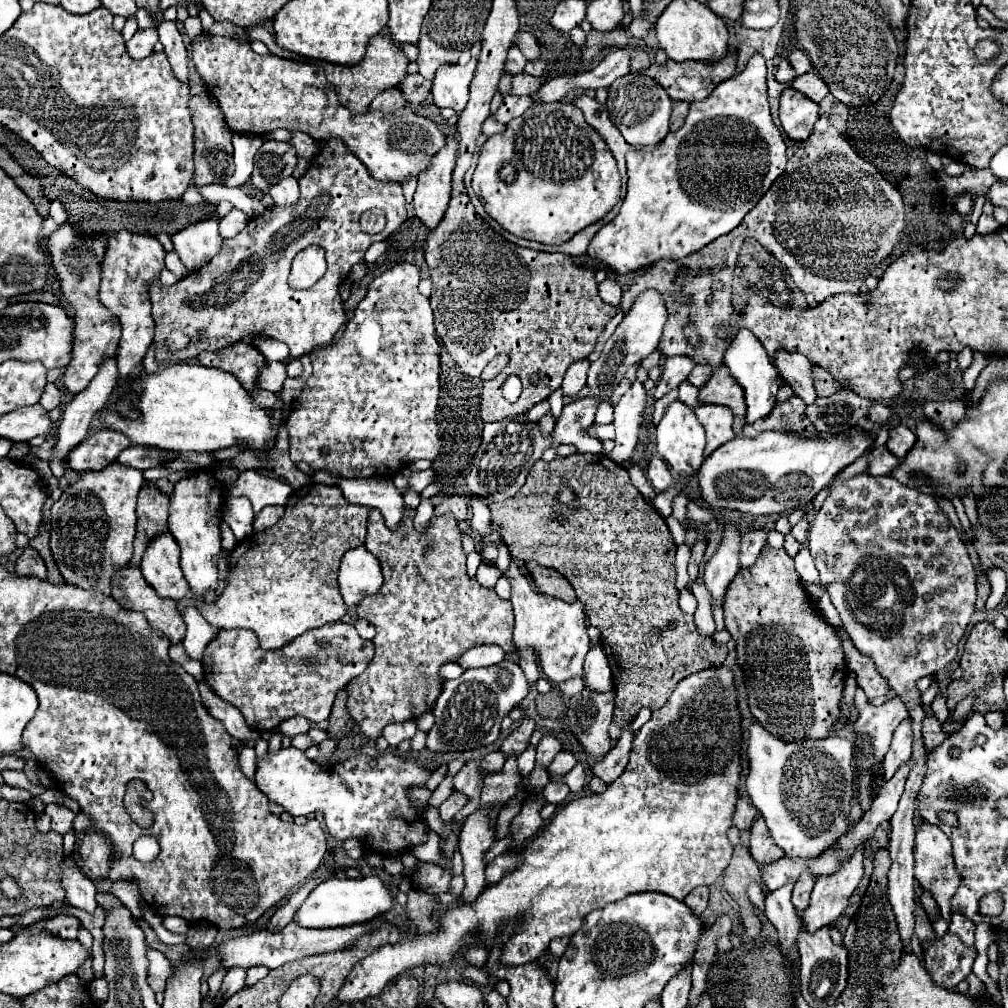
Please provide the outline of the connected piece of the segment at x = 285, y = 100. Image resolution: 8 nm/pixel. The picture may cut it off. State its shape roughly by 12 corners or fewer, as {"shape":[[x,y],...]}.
{"shape":[[203,34],[191,54],[233,132],[339,136],[375,180],[447,136],[409,108],[353,114],[323,68]]}

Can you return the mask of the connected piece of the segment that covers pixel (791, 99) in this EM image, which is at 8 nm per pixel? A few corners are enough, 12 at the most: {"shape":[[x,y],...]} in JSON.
{"shape":[[785,88],[779,118],[785,134],[807,140],[819,106],[795,88]]}

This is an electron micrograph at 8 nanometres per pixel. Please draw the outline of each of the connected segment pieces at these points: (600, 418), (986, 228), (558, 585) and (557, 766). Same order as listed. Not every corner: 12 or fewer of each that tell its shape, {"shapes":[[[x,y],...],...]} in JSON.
{"shapes":[[[599,402],[595,424],[613,422],[613,406]],[[986,201],[979,217],[977,234],[991,234],[1000,227],[993,217],[994,206]],[[527,562],[539,592],[577,600],[573,586],[555,568]],[[567,750],[553,758],[549,774],[567,774],[577,760]]]}

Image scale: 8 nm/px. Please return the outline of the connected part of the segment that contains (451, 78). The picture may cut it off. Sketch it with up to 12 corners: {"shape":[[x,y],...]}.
{"shape":[[477,60],[441,66],[433,80],[433,102],[461,112]]}

